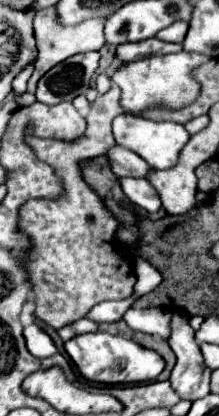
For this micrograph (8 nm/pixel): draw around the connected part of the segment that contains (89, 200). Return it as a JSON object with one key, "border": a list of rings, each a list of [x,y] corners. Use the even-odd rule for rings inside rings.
{"border":[[[112,85],[112,89],[104,95],[100,95],[92,105],[90,105],[90,113],[86,117],[88,121],[88,129],[86,135],[78,141],[56,141],[56,139],[32,139],[32,147],[36,151],[36,155],[50,163],[58,175],[64,179],[64,189],[66,193],[60,199],[32,199],[28,201],[22,209],[20,209],[20,229],[24,233],[28,233],[32,237],[32,255],[28,259],[28,275],[30,281],[34,285],[34,299],[38,303],[36,307],[36,317],[42,319],[44,323],[52,325],[54,329],[60,329],[64,325],[72,325],[78,319],[84,319],[88,315],[88,311],[108,299],[128,299],[134,293],[134,285],[136,285],[136,273],[132,269],[132,265],[128,267],[126,263],[126,255],[124,251],[116,249],[116,231],[120,227],[120,221],[108,213],[108,209],[104,209],[104,203],[100,201],[100,197],[96,197],[96,193],[88,187],[88,183],[84,181],[82,173],[80,173],[80,163],[86,159],[94,159],[98,155],[106,155],[112,147],[116,147],[116,141],[112,137],[112,121],[115,116],[125,113],[120,106],[120,87]]]}

